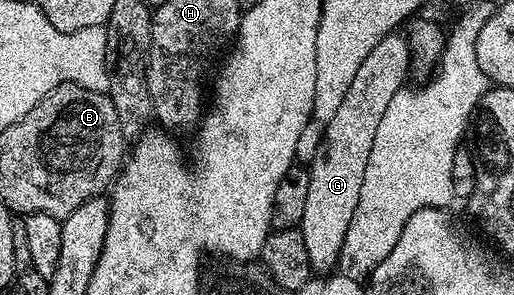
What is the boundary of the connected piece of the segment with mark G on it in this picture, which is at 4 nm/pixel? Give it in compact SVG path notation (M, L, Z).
M391 34L385 36L372 54L364 58L348 94L344 94L332 122L326 124L322 132L322 141L316 150L314 159L309 161L310 182L308 199L304 205L304 218L300 231L304 238L304 247L308 249L310 267L315 273L330 274L335 271L340 250L344 246L344 234L356 214L356 202L360 202L360 186L364 186L364 166L368 166L368 154L376 138L376 129L388 102L407 83L406 72L411 71L410 41L405 35Z

